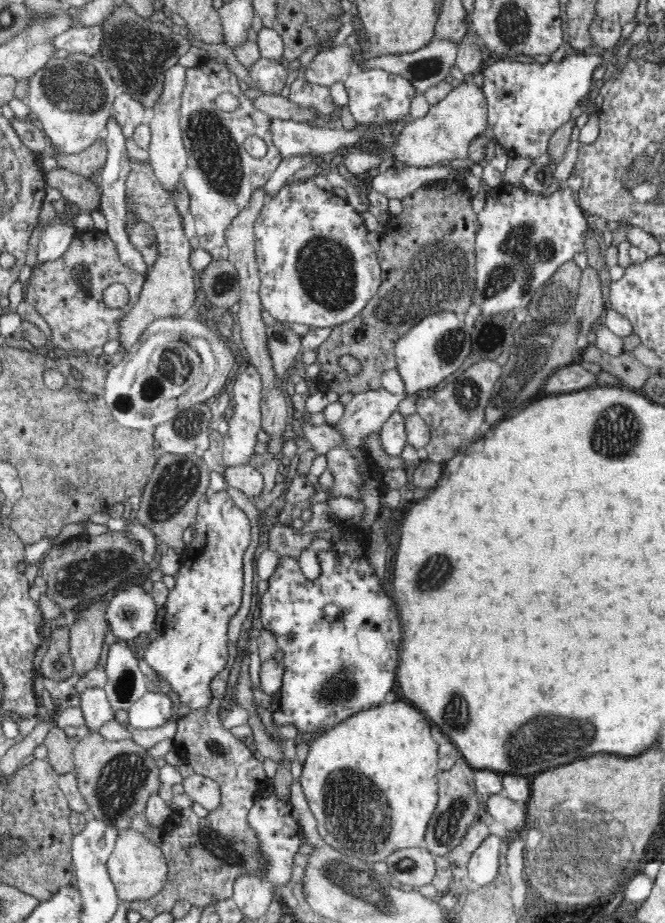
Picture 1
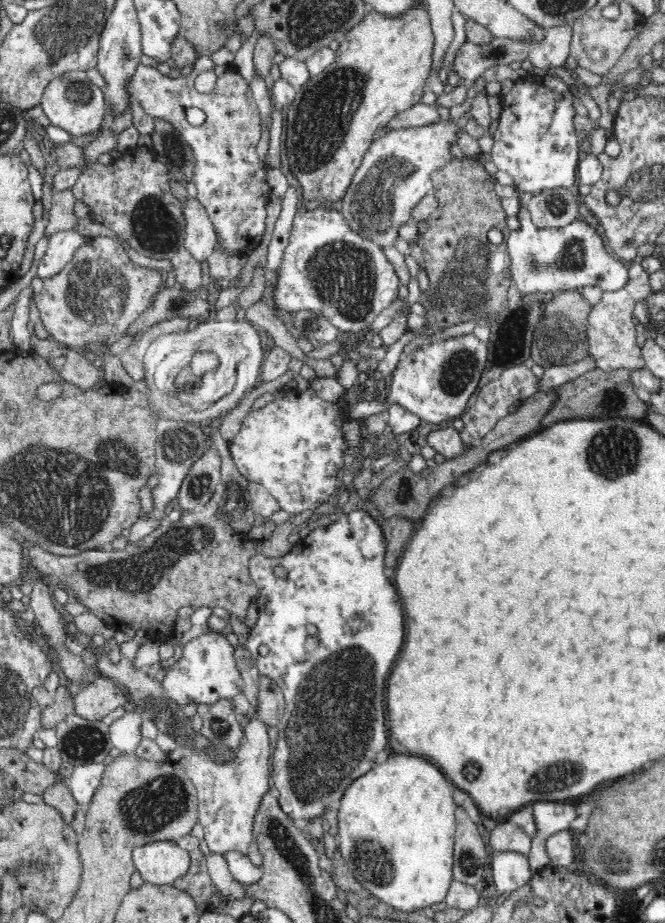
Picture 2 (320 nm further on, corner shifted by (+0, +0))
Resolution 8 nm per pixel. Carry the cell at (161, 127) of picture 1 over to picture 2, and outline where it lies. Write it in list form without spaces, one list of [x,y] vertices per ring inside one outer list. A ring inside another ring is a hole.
[[[189,196],[185,203],[180,204],[186,223],[184,247],[200,263],[206,262],[215,249],[214,225],[199,200]]]

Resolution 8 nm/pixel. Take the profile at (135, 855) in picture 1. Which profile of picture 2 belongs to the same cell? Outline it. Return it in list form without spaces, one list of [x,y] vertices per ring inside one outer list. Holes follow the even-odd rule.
[[[176,841],[147,843],[134,850],[132,863],[144,883],[150,885],[172,885],[190,868],[190,856],[182,844]]]

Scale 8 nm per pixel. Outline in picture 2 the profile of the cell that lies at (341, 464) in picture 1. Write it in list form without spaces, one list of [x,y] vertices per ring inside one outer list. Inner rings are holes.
[[[472,334],[434,342],[412,354],[402,355],[397,368],[389,377],[391,385],[385,393],[387,402],[377,402],[373,396],[371,400],[354,404],[349,407],[349,419],[365,420],[398,405],[430,424],[451,422],[466,411],[470,396],[479,388],[487,359],[486,344]]]

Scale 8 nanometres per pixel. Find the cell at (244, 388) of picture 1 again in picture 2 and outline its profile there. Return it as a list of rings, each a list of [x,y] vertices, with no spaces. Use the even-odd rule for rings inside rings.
[[[306,388],[304,392],[292,389],[283,396],[266,404],[254,412],[249,412],[241,424],[240,430],[229,443],[229,451],[236,468],[249,482],[260,484],[280,505],[282,510],[291,515],[304,510],[313,510],[337,495],[344,466],[344,424],[349,422],[349,411],[340,410],[339,402],[326,402],[318,397],[316,390]],[[346,413],[346,418],[341,416]]]

